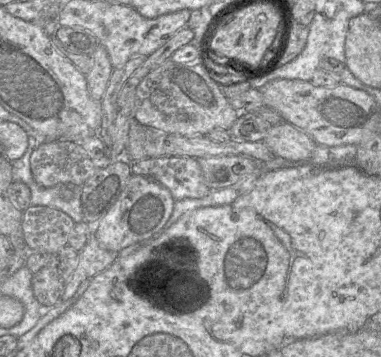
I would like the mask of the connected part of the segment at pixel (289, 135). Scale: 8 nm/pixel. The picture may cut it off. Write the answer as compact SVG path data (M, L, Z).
M287 122L271 126L263 142L275 157L290 163L310 162L312 152L318 145L304 131Z

